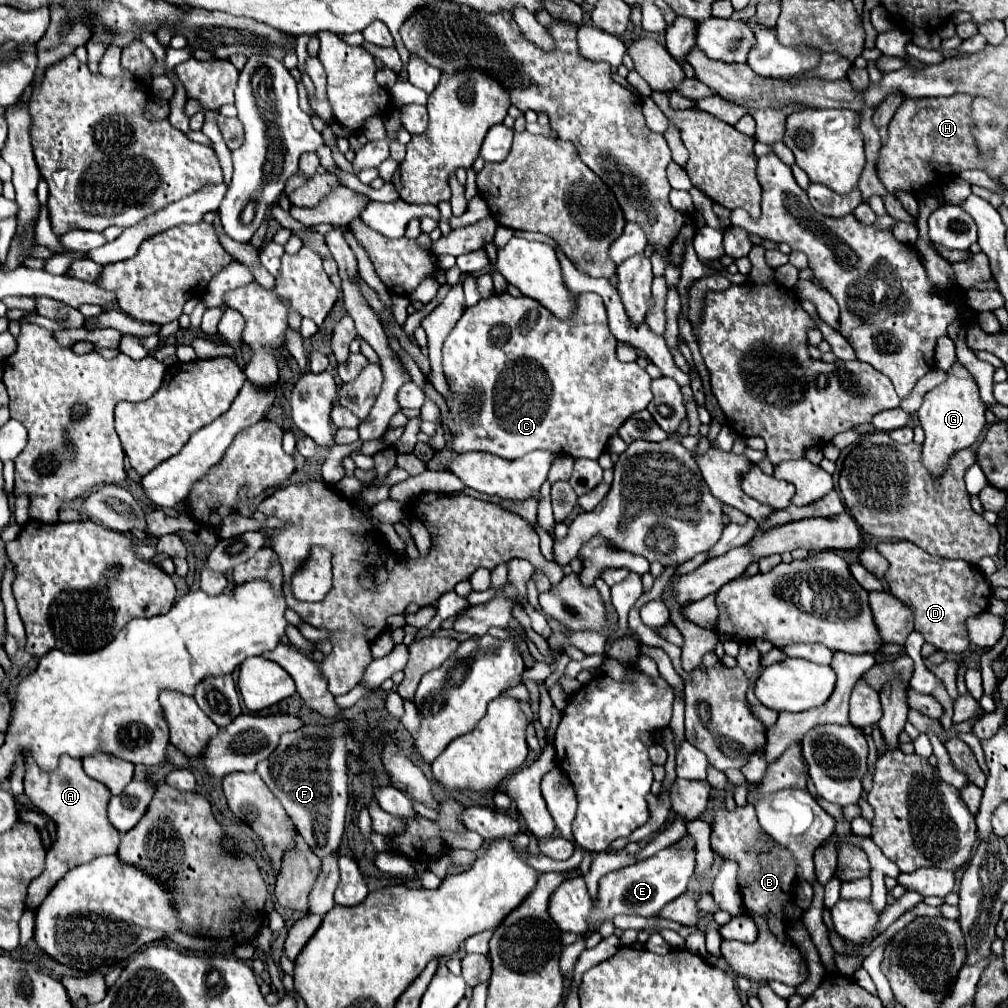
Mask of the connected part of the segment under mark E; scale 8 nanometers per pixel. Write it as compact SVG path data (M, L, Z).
M685 835L681 841L671 847L655 853L649 859L637 861L629 867L607 873L599 879L599 899L595 903L595 913L591 913L591 929L595 931L605 919L613 919L615 915L641 915L651 917L659 915L661 909L687 891L687 883L695 873L695 839Z

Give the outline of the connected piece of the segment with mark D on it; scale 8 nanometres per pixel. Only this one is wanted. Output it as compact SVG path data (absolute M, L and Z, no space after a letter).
M885 541L877 545L877 551L889 561L885 581L891 593L913 611L915 631L943 653L963 653L969 647L965 619L989 607L991 587L981 571L967 561L927 555L911 541Z

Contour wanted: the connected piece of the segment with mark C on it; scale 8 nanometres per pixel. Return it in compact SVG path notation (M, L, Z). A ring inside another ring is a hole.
M495 293L489 299L481 299L471 309L465 309L465 313L461 315L461 319L457 321L457 325L453 327L453 331L449 333L449 337L443 343L443 373L445 373L445 379L451 387L451 397L447 399L451 415L449 415L447 425L451 427L451 433L455 435L455 439L453 439L455 451L459 451L459 453L485 451L485 453L493 453L497 457L513 461L513 459L519 459L519 457L523 457L523 455L527 455L535 449L547 449L547 451L571 455L571 457L599 459L599 455L606 450L611 435L617 433L619 425L623 425L623 421L627 421L627 417L631 417L633 413L647 409L649 401L653 399L651 377L637 363L621 363L617 359L617 353L615 353L617 341L607 327L607 311L605 311L601 297L595 295L595 293L583 293L583 295L577 297L575 303L577 303L575 311L565 321L557 319L549 309L545 309L535 299L525 297L525 295L513 297L509 293Z

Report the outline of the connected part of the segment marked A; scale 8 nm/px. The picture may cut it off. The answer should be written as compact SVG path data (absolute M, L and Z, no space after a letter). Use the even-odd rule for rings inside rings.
M29 751L25 755L27 755L25 757L25 765L27 765L25 795L31 799L31 803L39 811L49 815L57 823L57 839L51 845L51 849L47 851L45 869L39 877L35 877L35 881L31 881L31 889L29 889L29 897L27 897L29 907L39 907L41 901L47 897L49 889L59 879L63 879L69 869L89 863L91 859L95 859L99 855L117 853L121 833L117 829L111 829L111 823L107 821L107 801L111 797L109 789L103 783L93 781L91 777L85 775L85 771L81 767L81 759L73 759L73 757L65 755L59 761L57 769L43 771L35 763L35 759Z

